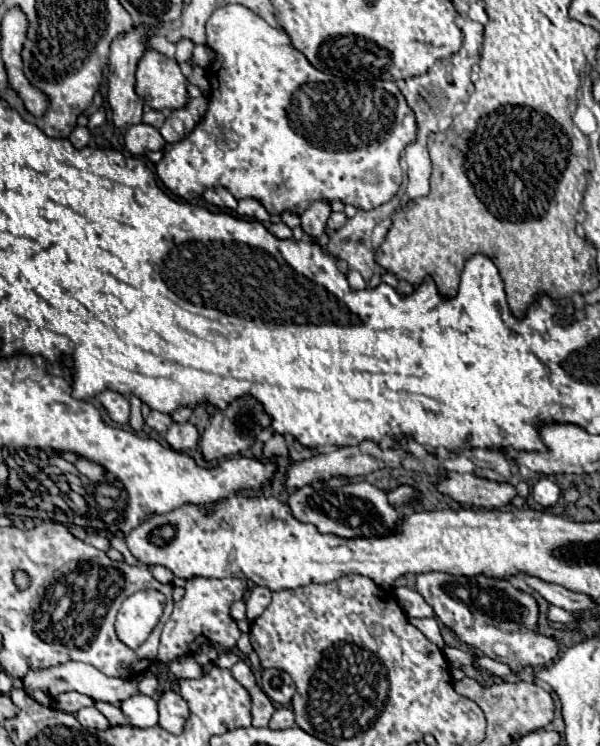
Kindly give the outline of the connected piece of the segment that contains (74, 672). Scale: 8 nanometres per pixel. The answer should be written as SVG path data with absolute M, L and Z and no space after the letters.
M67 662L67 664L61 664L61 666L49 668L49 670L29 672L23 678L23 688L25 688L27 694L31 694L33 690L39 688L39 690L43 690L49 696L57 696L57 694L75 690L75 692L81 692L81 694L93 698L93 700L103 700L103 702L109 702L113 706L119 706L121 700L127 700L129 696L139 694L135 678L125 678L125 680L123 678L109 678L109 676L101 674L97 668L93 668L89 664L83 664L83 662Z

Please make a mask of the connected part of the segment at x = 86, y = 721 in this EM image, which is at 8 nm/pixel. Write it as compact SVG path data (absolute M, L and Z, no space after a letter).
M81 708L77 712L77 720L81 722L83 728L97 728L97 730L105 730L109 728L109 722L107 718L97 710L97 708Z

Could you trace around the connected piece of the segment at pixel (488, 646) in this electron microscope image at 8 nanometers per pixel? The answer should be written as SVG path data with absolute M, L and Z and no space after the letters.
M427 572L417 576L417 592L435 610L435 616L451 628L457 638L485 656L507 664L515 674L527 666L545 666L559 652L559 642L539 632L539 606L535 598L511 584L511 580L489 580L489 576L451 576Z

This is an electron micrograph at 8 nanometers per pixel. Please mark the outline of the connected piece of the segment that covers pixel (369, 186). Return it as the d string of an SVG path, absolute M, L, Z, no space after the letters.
M229 4L223 8L217 8L211 18L207 20L207 46L213 48L217 54L213 64L205 70L207 74L213 76L219 82L219 90L211 92L209 97L209 105L207 114L201 118L201 122L179 142L173 144L165 144L163 148L163 158L157 164L157 176L161 178L161 182L165 184L165 188L169 188L175 196L183 198L183 200L197 200L207 188L211 186L225 186L229 188L229 192L233 192L233 196L237 196L237 200L241 198L255 198L259 200L269 214L281 214L283 210L291 210L295 214L303 214L307 206L311 206L315 200L341 200L343 204L353 204L355 208L361 210L373 210L385 202L389 202L399 186L401 186L401 166L399 166L399 158L401 152L405 150L405 146L409 144L409 138L403 136L401 144L397 140L391 140L391 134L395 132L395 128L403 122L403 118L409 114L409 106L405 102L405 96L401 94L401 90L397 88L395 82L385 82L385 80L377 80L373 84L365 84L365 86L355 86L345 82L343 78L337 78L333 74L325 74L319 72L317 68L313 68L309 64L309 60L293 48L289 36L275 28L271 28L261 16L257 16L253 10L241 6L241 4Z

